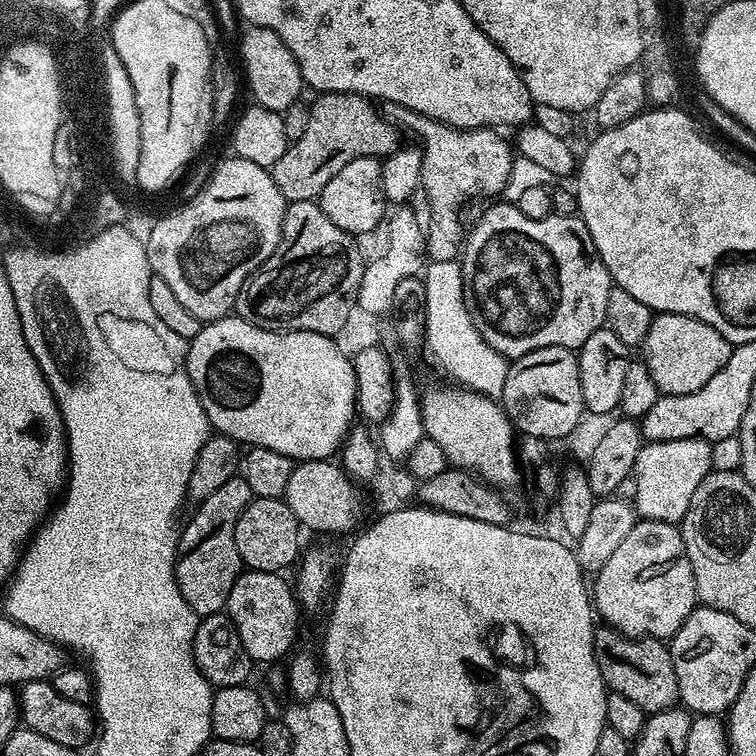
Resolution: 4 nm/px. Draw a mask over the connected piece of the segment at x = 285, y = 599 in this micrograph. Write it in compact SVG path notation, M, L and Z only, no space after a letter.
M241 571L228 599L226 615L234 622L238 638L242 638L242 646L246 646L246 654L250 654L253 662L261 660L265 666L280 662L284 655L287 657L293 651L292 643L296 640L296 627L302 615L293 585L289 581L287 584L284 578L275 572Z

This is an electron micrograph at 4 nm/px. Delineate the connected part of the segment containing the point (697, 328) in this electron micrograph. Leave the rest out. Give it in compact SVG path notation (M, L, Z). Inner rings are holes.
M662 312L652 317L650 334L646 334L642 345L642 359L660 393L666 396L690 394L702 390L702 386L726 366L733 347L725 336L714 330L714 326L698 322L698 318Z

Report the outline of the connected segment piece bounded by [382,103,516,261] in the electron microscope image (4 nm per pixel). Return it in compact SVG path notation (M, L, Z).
M383 103L382 115L385 120L397 128L409 126L409 128L420 134L422 143L422 174L420 175L420 186L423 196L428 200L430 210L430 224L425 227L425 255L431 261L452 261L459 257L462 250L464 229L460 226L458 212L468 201L478 196L500 195L507 189L509 176L512 173L513 162L516 159L511 143L508 143L497 133L497 129L491 128L454 128L440 120L430 119L426 115L419 115L402 106L400 103Z

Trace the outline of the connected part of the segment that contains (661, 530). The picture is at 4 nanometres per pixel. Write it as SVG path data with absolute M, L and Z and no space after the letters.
M641 519L630 530L630 534L626 534L625 540L614 549L614 554L609 560L606 561L606 566L602 566L602 570L595 573L593 583L590 588L590 596L594 601L595 611L598 613L605 625L609 628L615 628L617 632L620 632L623 636L635 636L637 638L642 636L651 636L653 640L667 641L673 634L682 626L682 622L686 622L693 610L698 606L696 598L696 587L694 586L694 574L692 573L692 567L690 566L690 558L686 554L686 546L684 545L684 539L680 533L679 527L676 524L668 524L665 520L646 520Z

